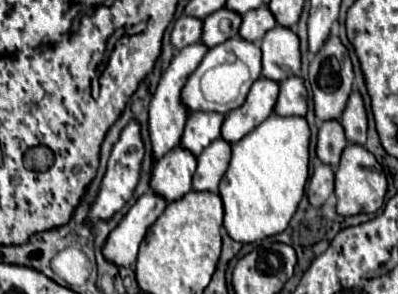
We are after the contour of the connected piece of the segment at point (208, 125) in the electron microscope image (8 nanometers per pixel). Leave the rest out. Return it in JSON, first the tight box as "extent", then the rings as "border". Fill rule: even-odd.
{"extent":[180,112,224,156],"border":[[[192,112],[188,116],[180,146],[198,156],[212,140],[220,138],[224,116],[220,112]]]}

